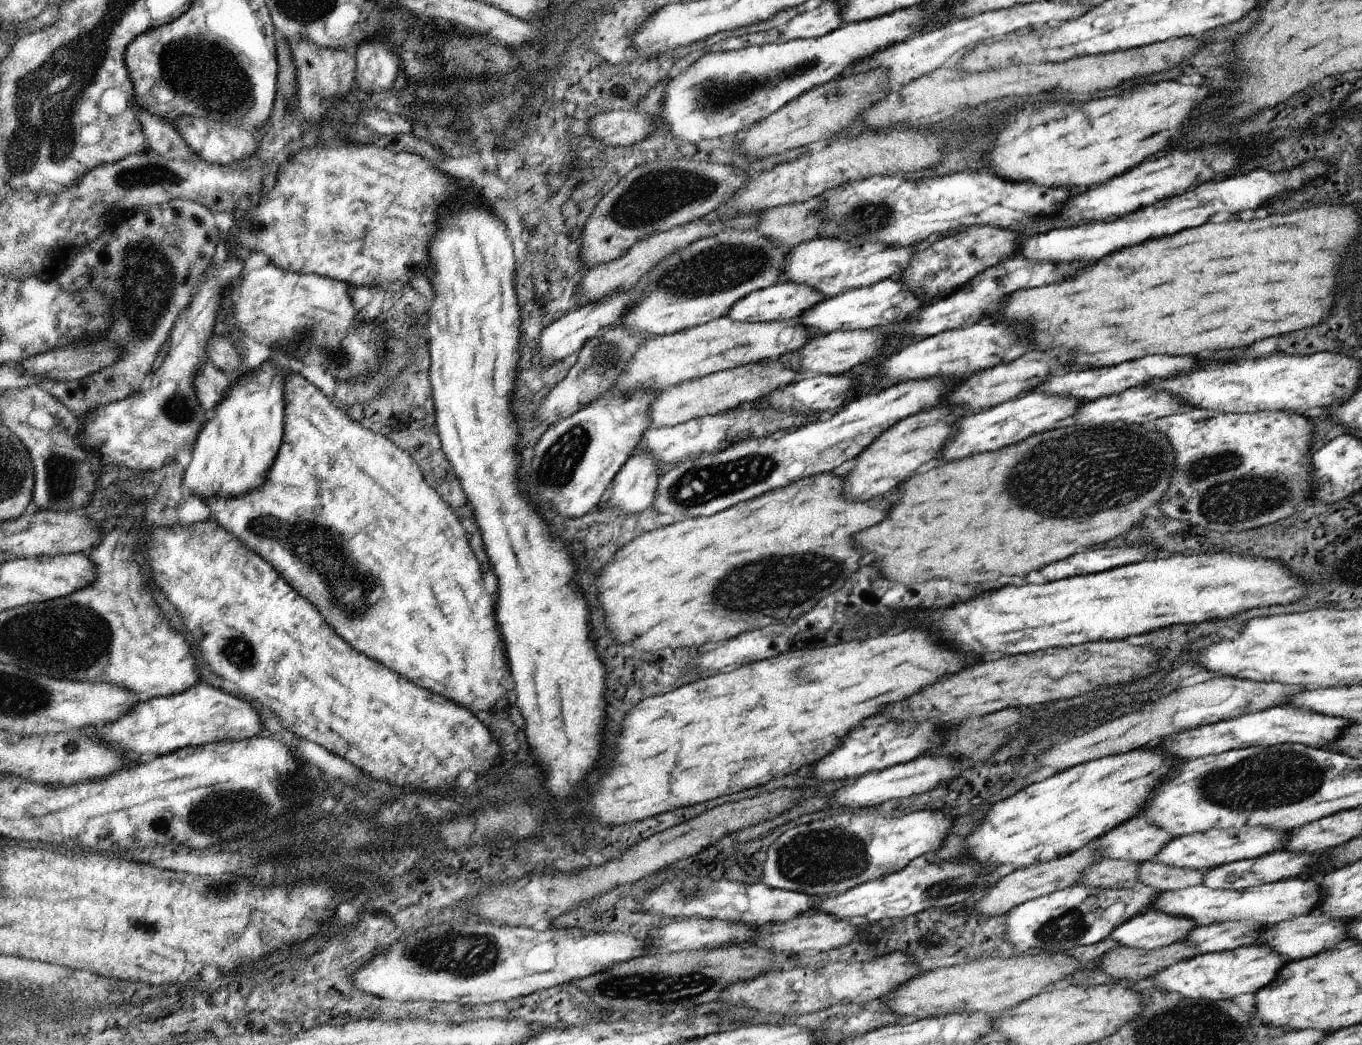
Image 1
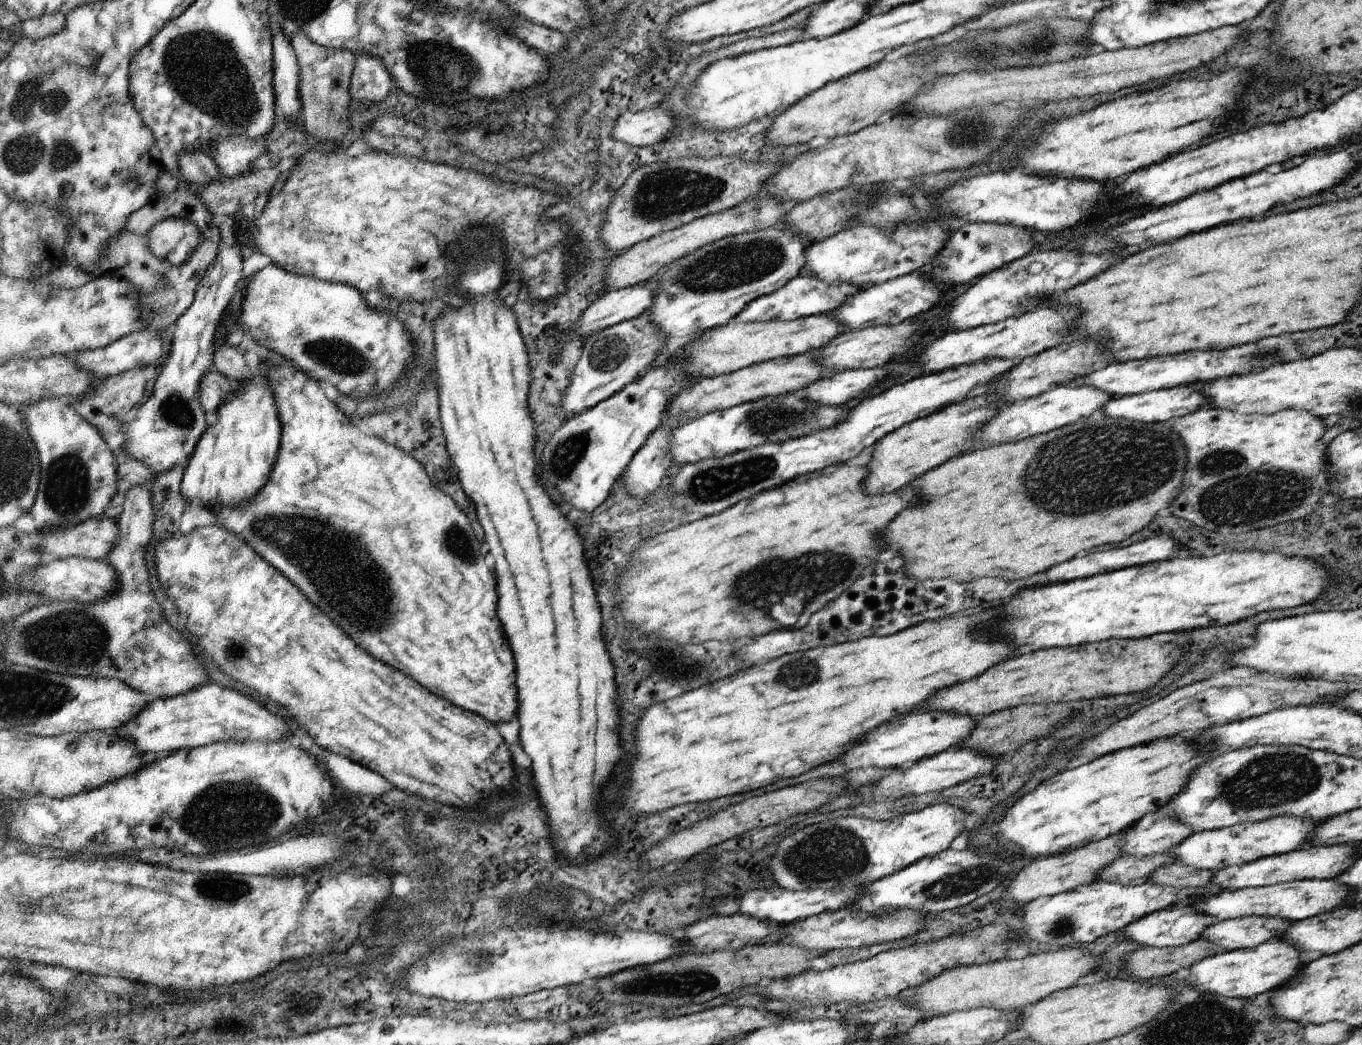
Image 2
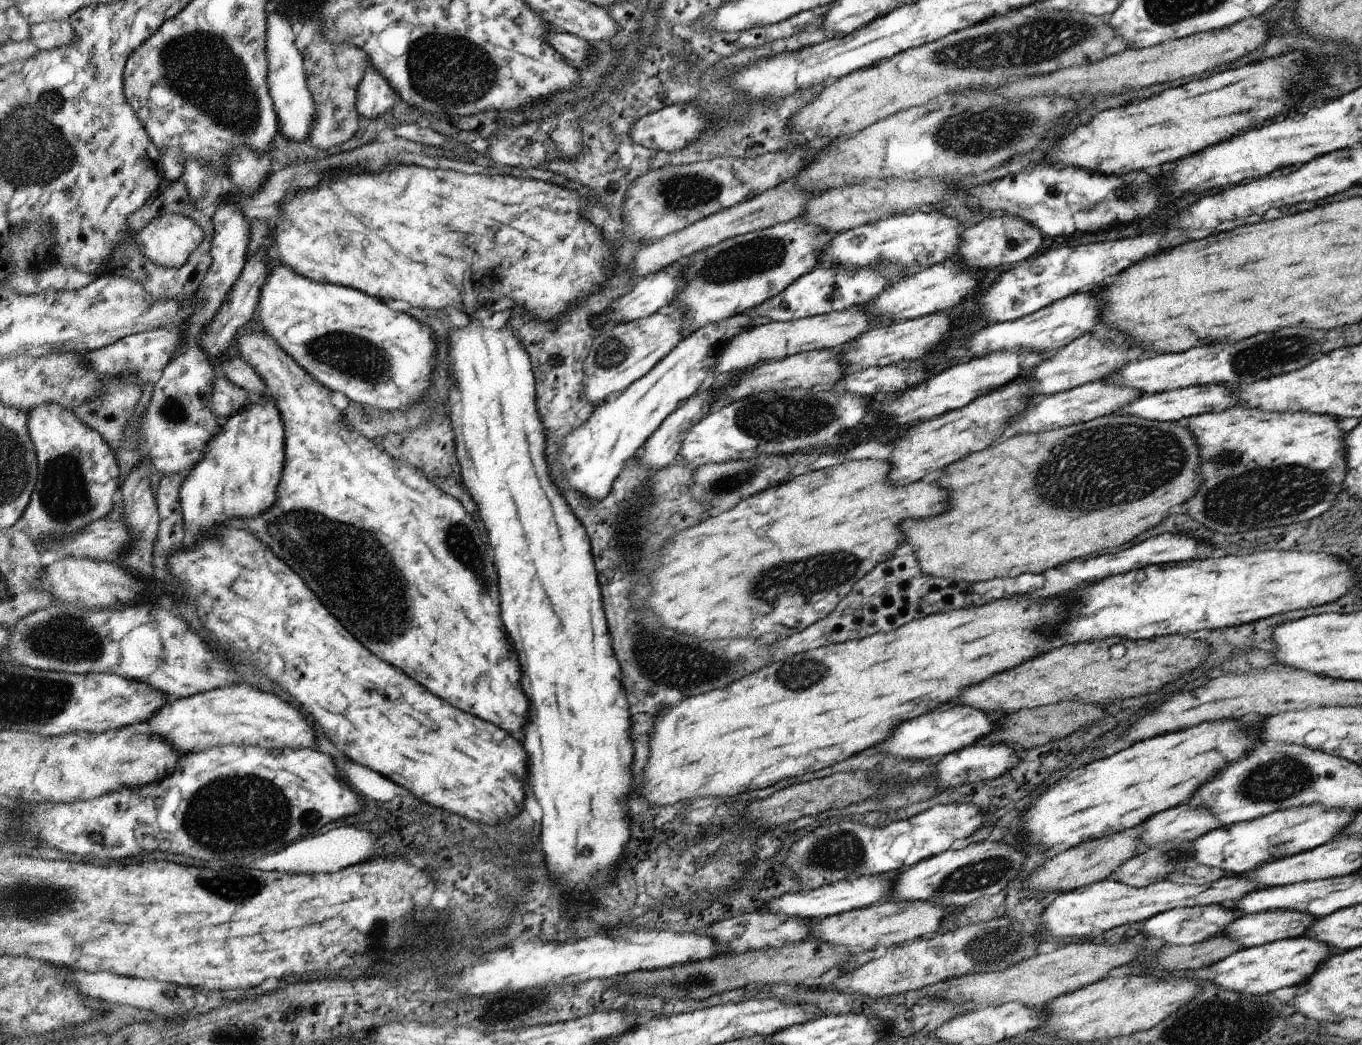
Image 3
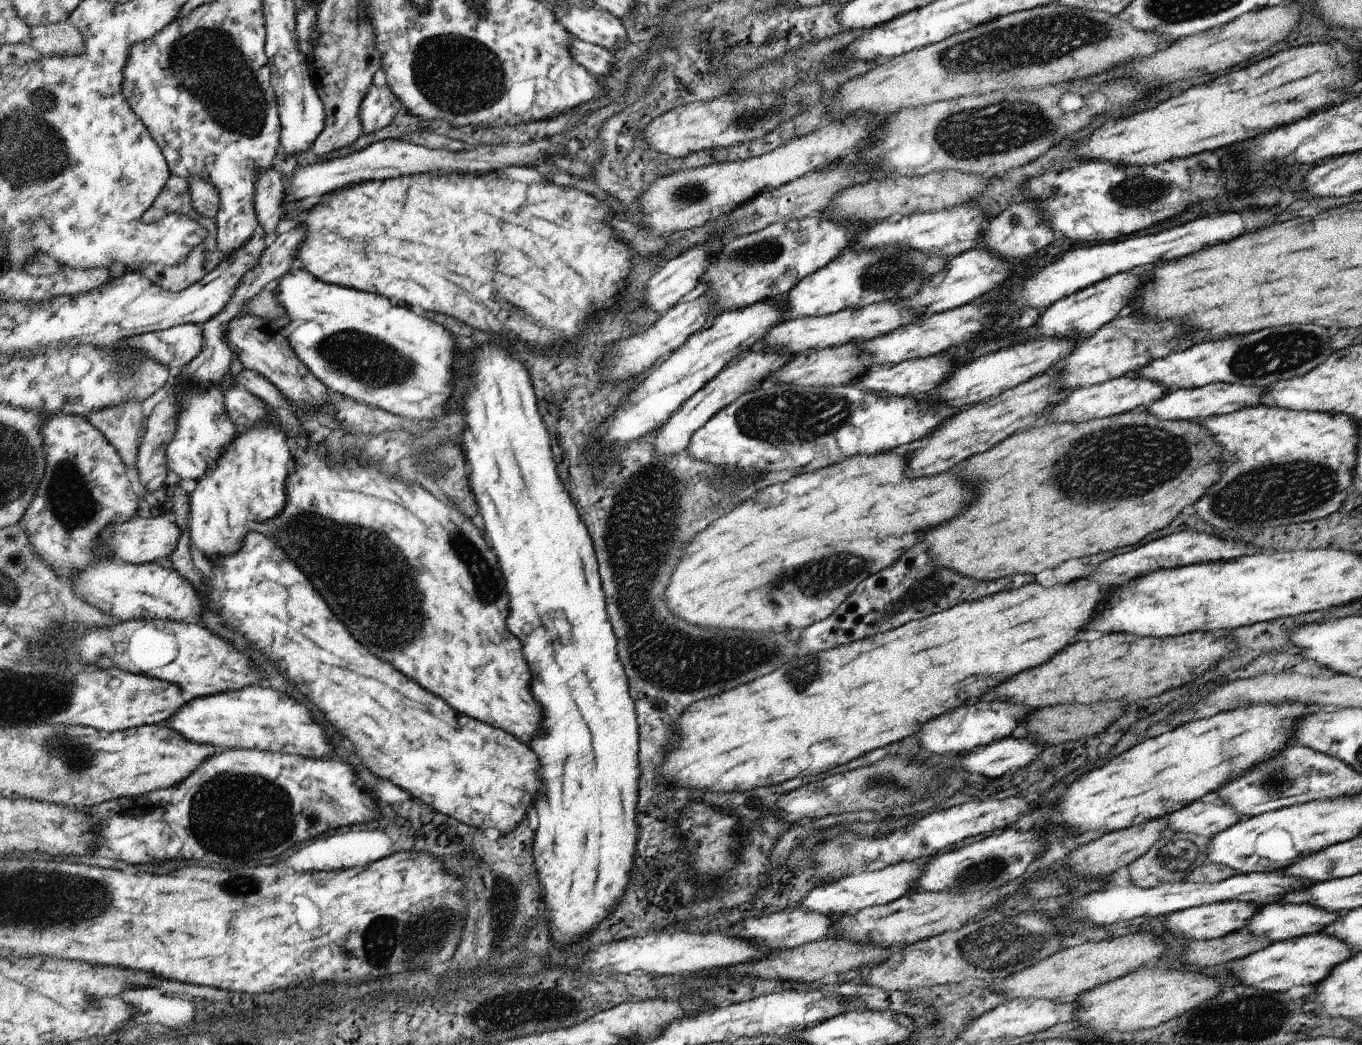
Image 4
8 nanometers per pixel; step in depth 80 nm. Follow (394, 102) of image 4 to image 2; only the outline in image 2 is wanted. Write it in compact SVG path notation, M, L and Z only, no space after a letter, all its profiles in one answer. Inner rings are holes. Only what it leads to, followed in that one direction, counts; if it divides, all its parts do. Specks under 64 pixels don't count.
M355 55L349 96L353 102L377 102L383 100L393 88L393 80L384 64L371 55Z

